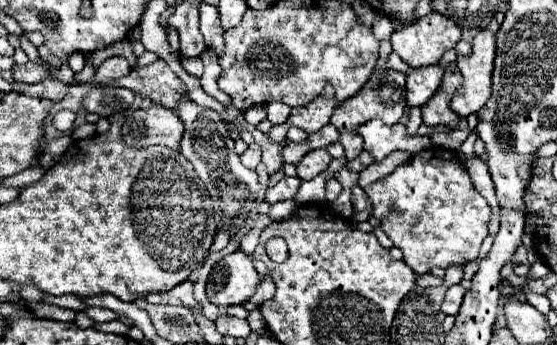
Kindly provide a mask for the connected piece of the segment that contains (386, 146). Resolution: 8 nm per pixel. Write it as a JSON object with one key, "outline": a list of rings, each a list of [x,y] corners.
{"outline":[[[372,119],[372,123],[364,123],[364,127],[360,127],[360,135],[364,137],[364,143],[368,143],[368,153],[372,153],[376,161],[382,161],[392,151],[398,149],[414,155],[430,147],[430,137],[408,135],[402,123],[398,123],[396,127],[384,127],[380,119]]]}

